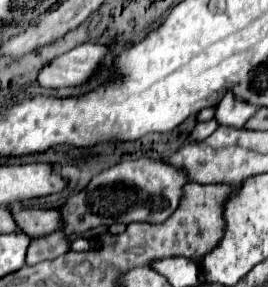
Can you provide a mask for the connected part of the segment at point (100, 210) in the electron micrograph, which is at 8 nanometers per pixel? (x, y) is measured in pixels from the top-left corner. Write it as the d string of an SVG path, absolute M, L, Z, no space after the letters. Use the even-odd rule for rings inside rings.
M140 157L134 161L120 161L110 169L92 177L86 189L66 199L64 205L58 207L62 213L64 227L56 233L34 237L28 247L26 263L36 265L40 261L50 261L50 257L60 257L70 251L70 237L78 235L78 229L96 229L100 225L112 223L164 223L180 205L182 189L188 183L188 177L182 169L172 167L166 161L154 161L148 157Z

